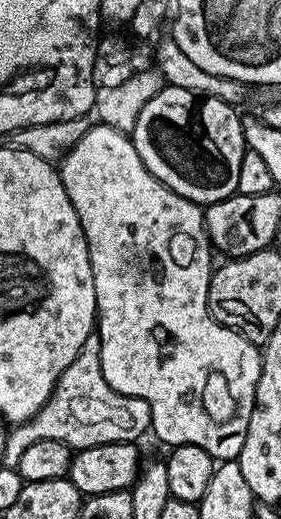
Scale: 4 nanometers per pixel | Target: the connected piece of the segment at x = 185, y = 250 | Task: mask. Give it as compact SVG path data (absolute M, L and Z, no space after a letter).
M102 124L92 125L90 129L71 146L71 149L63 155L61 161L58 163L57 169L61 176L61 180L65 184L65 192L69 192L69 200L73 204L73 208L81 220L81 228L85 232L85 244L89 248L89 264L93 268L93 288L95 289L95 295L97 296L97 308L95 309L95 312L97 315L97 331L100 336L101 344L101 370L104 372L105 383L109 384L109 387L113 388L117 393L121 393L129 397L139 397L141 400L145 400L145 403L149 404L149 408L151 409L150 429L153 431L153 434L156 434L156 436L164 442L164 447L170 448L173 446L184 446L186 442L188 442L189 444L197 444L197 448L205 448L205 452L209 452L209 456L213 456L217 460L238 459L239 453L241 452L241 444L245 444L245 432L249 428L249 420L253 416L255 393L257 392L257 380L261 376L263 355L260 347L256 345L256 343L249 341L245 336L241 336L233 328L223 326L217 320L213 320L213 316L207 307L207 301L209 300L209 284L211 283L211 275L213 273L213 261L211 262L213 247L211 244L211 237L207 235L207 225L203 219L203 215L205 213L204 207L200 205L200 203L185 200L185 196L177 196L177 192L173 192L173 188L165 188L165 184L161 184L161 180L157 180L157 176L153 176L149 172L149 168L145 168L145 164L141 164L141 156L137 156L137 148L133 143L131 143L130 137L128 137L124 131L113 128L112 126L105 126Z

